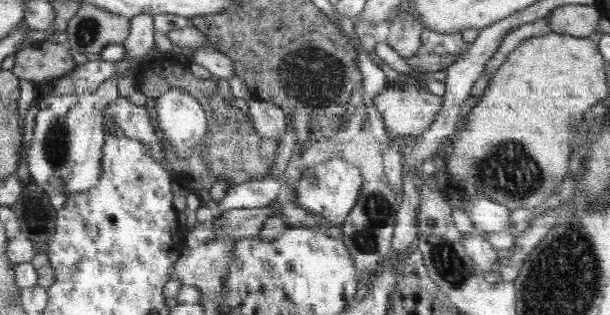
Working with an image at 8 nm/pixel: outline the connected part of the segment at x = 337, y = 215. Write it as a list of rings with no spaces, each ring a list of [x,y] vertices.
[[[334,156],[333,159],[314,165],[303,170],[296,185],[298,195],[298,206],[305,211],[318,214],[330,222],[330,226],[342,227],[346,216],[356,205],[360,190],[362,190],[362,173],[353,164],[340,160]]]

